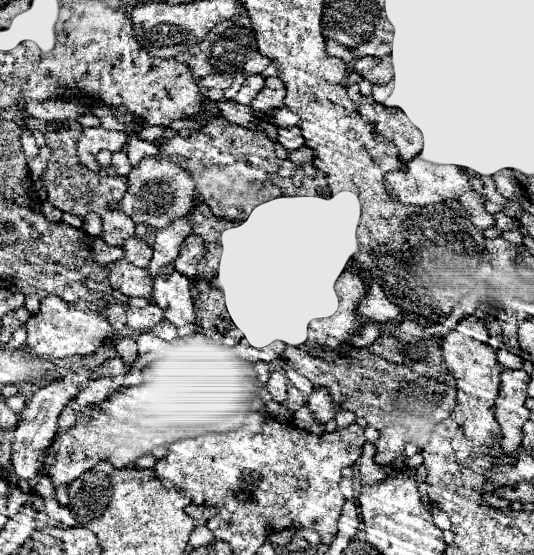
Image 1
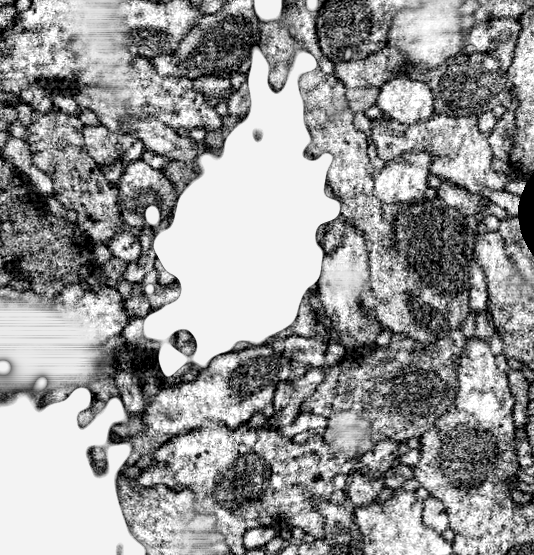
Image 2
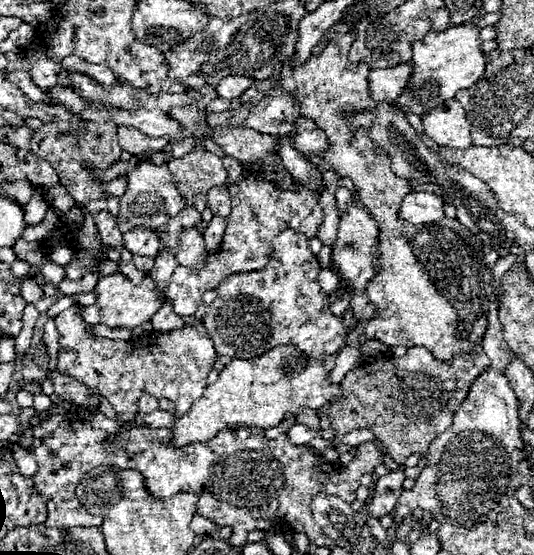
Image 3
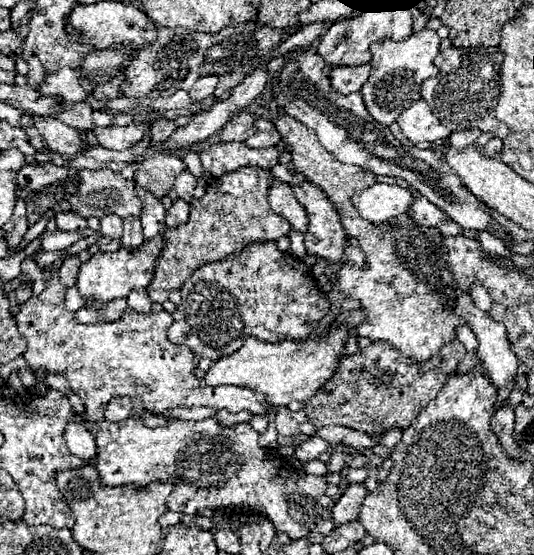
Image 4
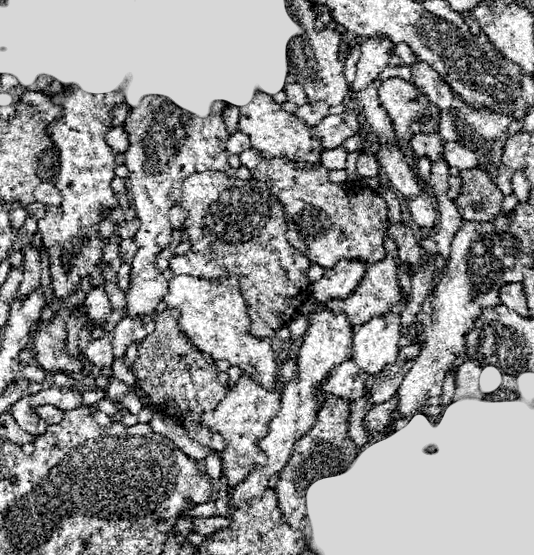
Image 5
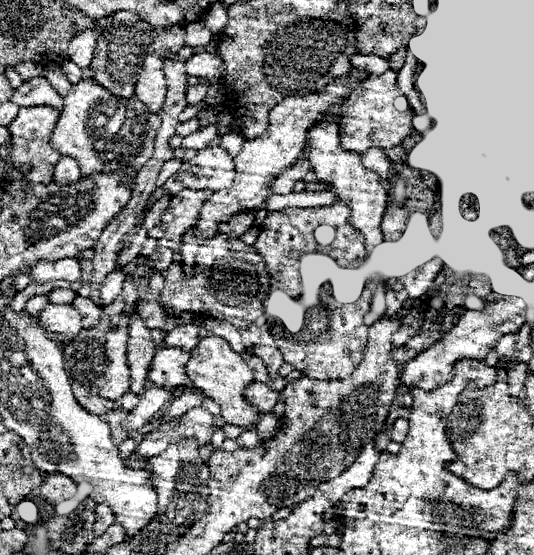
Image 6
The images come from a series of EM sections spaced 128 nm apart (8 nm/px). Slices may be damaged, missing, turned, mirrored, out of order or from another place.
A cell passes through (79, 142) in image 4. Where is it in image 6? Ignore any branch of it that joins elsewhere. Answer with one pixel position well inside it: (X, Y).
(150, 404)

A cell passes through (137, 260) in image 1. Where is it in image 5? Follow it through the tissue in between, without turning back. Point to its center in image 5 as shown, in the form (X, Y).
(294, 92)

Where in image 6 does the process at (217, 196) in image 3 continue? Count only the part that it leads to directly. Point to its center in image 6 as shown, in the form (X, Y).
(151, 311)

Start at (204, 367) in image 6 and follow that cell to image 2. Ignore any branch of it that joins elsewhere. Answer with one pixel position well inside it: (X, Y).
(89, 316)

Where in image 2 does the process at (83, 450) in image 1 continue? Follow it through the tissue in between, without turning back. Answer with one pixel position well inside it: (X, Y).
(236, 387)

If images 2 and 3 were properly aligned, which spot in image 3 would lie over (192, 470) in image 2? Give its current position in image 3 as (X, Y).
(197, 463)

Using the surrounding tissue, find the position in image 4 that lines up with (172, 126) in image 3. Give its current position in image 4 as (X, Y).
(142, 125)

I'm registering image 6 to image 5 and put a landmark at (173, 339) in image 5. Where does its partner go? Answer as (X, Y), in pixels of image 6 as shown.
(398, 218)

